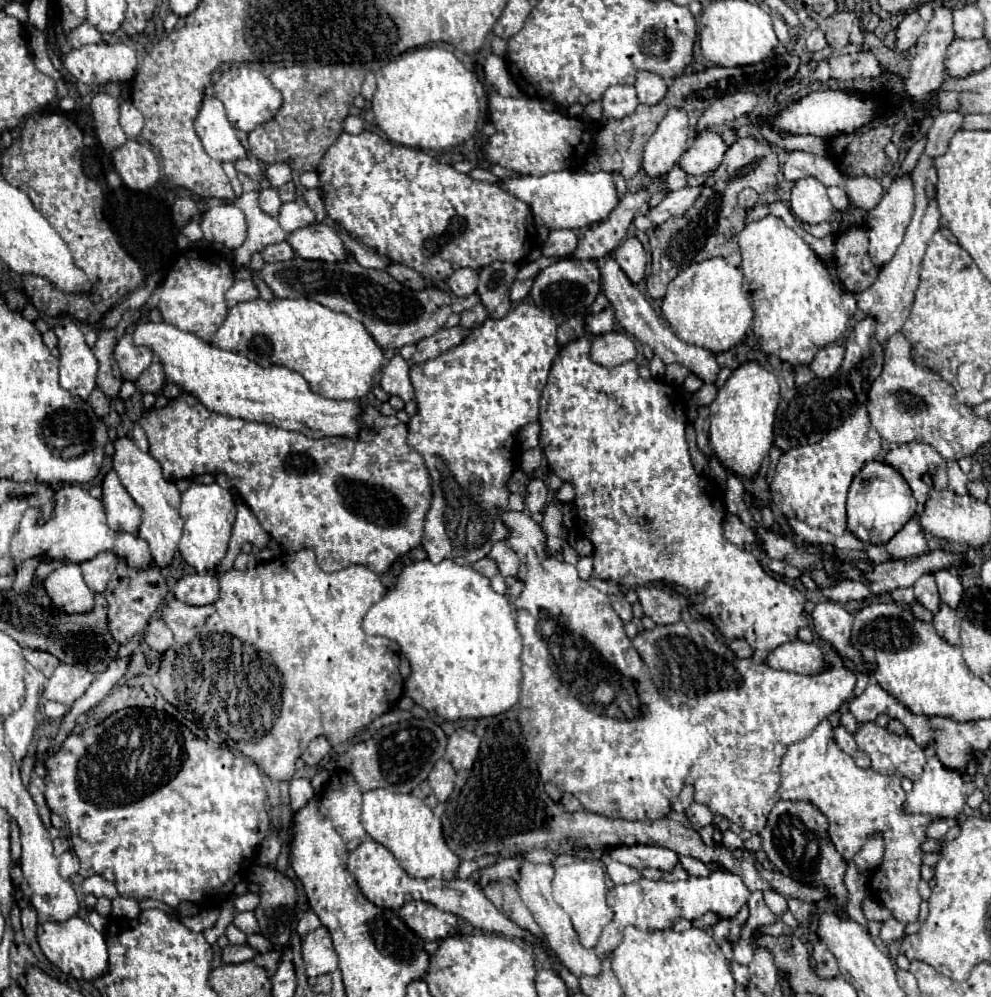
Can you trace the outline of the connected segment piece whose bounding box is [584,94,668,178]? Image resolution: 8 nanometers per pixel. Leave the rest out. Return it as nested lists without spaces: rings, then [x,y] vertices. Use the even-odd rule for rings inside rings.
[[[668,94],[656,106],[640,104],[634,114],[630,114],[630,116],[626,116],[622,120],[608,120],[608,122],[604,122],[604,126],[596,134],[596,148],[594,148],[592,156],[586,160],[584,168],[588,172],[596,172],[596,170],[614,172],[614,170],[618,170],[618,172],[622,172],[624,178],[632,178],[640,170],[640,166],[642,166],[642,152],[644,152],[642,148],[648,142],[650,134],[656,130],[658,122],[664,118],[666,110],[668,110]]]

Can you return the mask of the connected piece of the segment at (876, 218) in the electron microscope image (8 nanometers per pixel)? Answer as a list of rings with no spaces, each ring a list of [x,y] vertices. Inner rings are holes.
[[[908,176],[896,178],[892,182],[892,186],[888,188],[888,192],[884,194],[884,198],[880,200],[880,204],[868,212],[868,222],[866,222],[866,230],[868,230],[868,238],[870,238],[868,252],[870,252],[872,262],[878,268],[884,268],[896,254],[896,250],[906,234],[912,212],[914,212],[914,190],[912,190],[912,180]]]

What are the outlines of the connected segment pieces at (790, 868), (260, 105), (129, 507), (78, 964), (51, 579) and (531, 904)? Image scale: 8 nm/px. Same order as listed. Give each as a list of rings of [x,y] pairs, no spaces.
[[[780,800],[772,808],[768,824],[760,832],[760,836],[762,836],[762,850],[782,874],[798,878],[798,882],[802,884],[826,886],[830,894],[838,900],[838,904],[846,904],[846,886],[844,886],[846,864],[828,836],[826,816],[812,802]]]
[[[234,66],[224,70],[220,78],[214,82],[214,94],[224,104],[226,116],[232,122],[232,126],[244,132],[250,132],[258,124],[264,124],[270,118],[274,118],[274,114],[282,104],[282,96],[276,88],[272,88],[270,80],[262,72],[252,70],[248,66]]]
[[[110,470],[102,482],[102,504],[108,516],[108,526],[118,532],[136,534],[140,526],[140,508],[128,496],[114,470]]]
[[[72,916],[64,922],[42,922],[42,924],[38,924],[36,936],[38,936],[42,954],[52,964],[56,964],[64,974],[70,974],[76,980],[96,980],[108,968],[104,936],[94,926],[84,922],[80,916]]]
[[[62,564],[44,580],[42,586],[52,604],[62,612],[80,614],[92,610],[94,606],[94,594],[82,580],[78,564]]]
[[[524,862],[520,866],[520,880],[518,880],[518,892],[522,896],[522,902],[530,908],[534,920],[542,928],[546,944],[556,952],[556,956],[562,960],[562,964],[574,976],[578,976],[578,978],[580,976],[598,976],[602,970],[602,960],[596,956],[594,950],[588,950],[578,942],[578,934],[572,928],[568,914],[554,902],[554,898],[552,898],[552,876],[554,876],[554,866]]]

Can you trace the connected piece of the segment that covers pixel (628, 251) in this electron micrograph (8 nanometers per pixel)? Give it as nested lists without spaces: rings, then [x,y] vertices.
[[[626,238],[622,242],[622,246],[616,250],[614,260],[618,262],[618,266],[624,270],[624,274],[638,284],[640,280],[644,280],[644,270],[646,270],[646,252],[640,244],[638,238]]]

